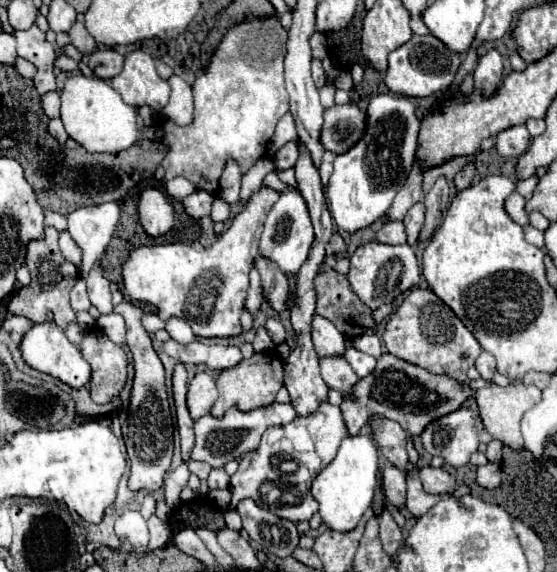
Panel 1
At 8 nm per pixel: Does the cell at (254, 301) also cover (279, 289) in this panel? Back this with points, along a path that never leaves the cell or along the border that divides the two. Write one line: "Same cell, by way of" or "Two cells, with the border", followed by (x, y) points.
Two cells, with the border (254, 267), (257, 268), (261, 277), (262, 291), (265, 297), (265, 303)

